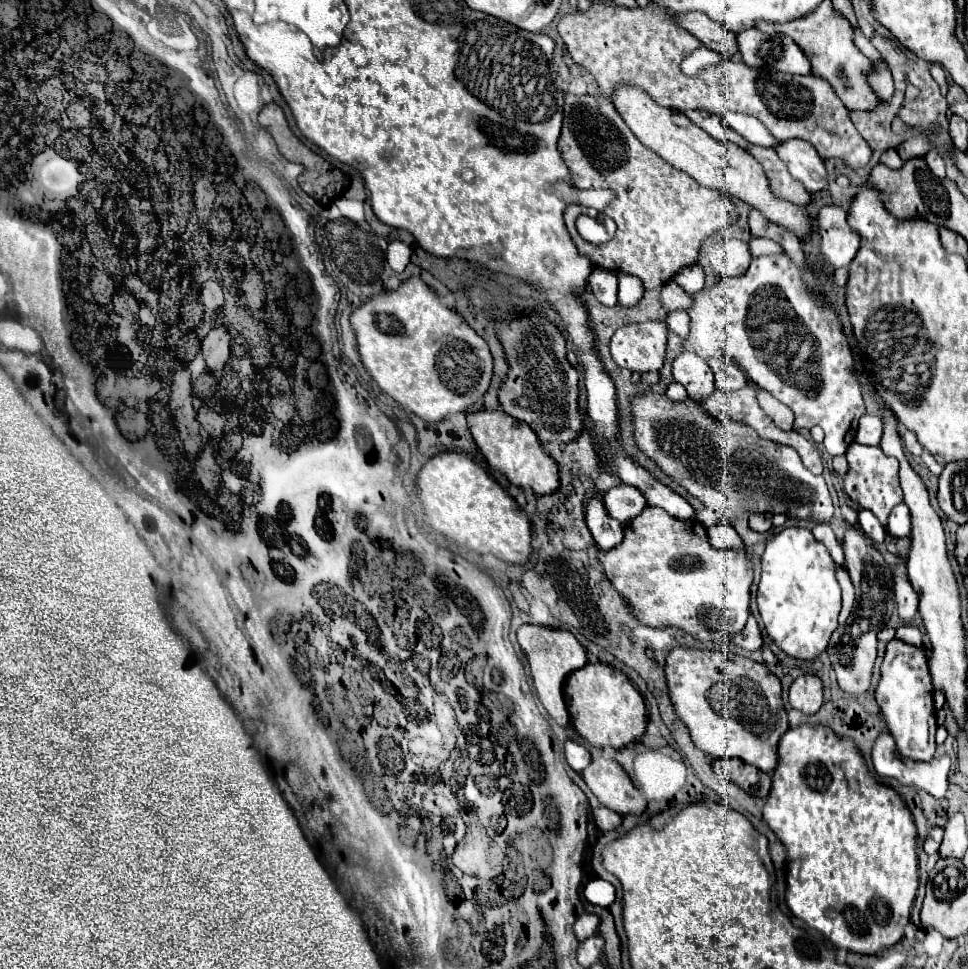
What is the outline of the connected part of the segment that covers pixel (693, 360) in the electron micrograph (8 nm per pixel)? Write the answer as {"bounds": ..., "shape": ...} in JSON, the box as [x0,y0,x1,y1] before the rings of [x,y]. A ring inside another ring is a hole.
{"bounds":[673,351,715,399],"shape":[[[681,351],[673,359],[673,379],[687,389],[691,399],[705,399],[715,389],[711,367],[691,351]]]}

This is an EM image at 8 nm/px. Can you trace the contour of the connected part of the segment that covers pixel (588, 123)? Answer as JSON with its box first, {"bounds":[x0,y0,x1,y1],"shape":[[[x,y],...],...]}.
{"bounds":[559,95,739,289],"shape":[[[591,95],[565,97],[559,153],[571,171],[575,187],[609,189],[617,195],[605,211],[607,217],[617,223],[617,235],[605,249],[595,249],[591,243],[583,241],[575,229],[579,215],[595,217],[599,211],[581,205],[567,207],[565,227],[577,251],[589,257],[595,267],[641,279],[645,289],[663,287],[679,269],[693,265],[693,255],[699,251],[701,243],[737,221],[739,213],[727,195],[697,185],[685,171],[675,169],[657,153],[649,151],[637,141],[609,99]]]}

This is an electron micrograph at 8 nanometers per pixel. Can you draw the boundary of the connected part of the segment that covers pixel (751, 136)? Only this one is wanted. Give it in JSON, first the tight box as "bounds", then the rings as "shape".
{"bounds":[721,111,777,147],"shape":[[[727,111],[721,121],[723,125],[727,125],[729,129],[739,133],[743,139],[747,139],[753,145],[761,145],[761,147],[775,147],[777,145],[777,139],[773,139],[769,130],[752,116]]]}

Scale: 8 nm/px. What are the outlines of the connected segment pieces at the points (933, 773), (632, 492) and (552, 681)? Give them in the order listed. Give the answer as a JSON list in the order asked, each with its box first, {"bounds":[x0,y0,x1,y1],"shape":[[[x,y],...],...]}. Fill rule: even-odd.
[{"bounds":[871,729,949,799],"shape":[[[883,729],[873,743],[871,761],[873,761],[875,771],[881,777],[891,777],[903,785],[919,787],[919,789],[927,791],[929,795],[933,795],[935,799],[947,797],[947,791],[949,791],[949,781],[947,781],[949,757],[931,759],[927,763],[917,763],[917,761],[905,759],[897,753],[895,741],[889,735],[889,731]]]},{"bounds":[603,483,645,525],"shape":[[[621,483],[603,493],[603,505],[605,505],[609,517],[613,517],[625,525],[645,509],[645,497],[639,489]]]},{"bounds":[517,625,587,727],"shape":[[[523,625],[523,627],[519,627],[517,641],[519,641],[521,649],[527,655],[539,701],[543,703],[547,713],[561,727],[567,727],[569,725],[569,713],[567,713],[567,705],[565,705],[565,699],[563,699],[563,683],[565,683],[569,673],[573,673],[575,669],[581,669],[587,663],[585,649],[575,639],[573,633],[569,633],[565,629],[551,629],[551,627],[539,627],[539,625]]]}]

